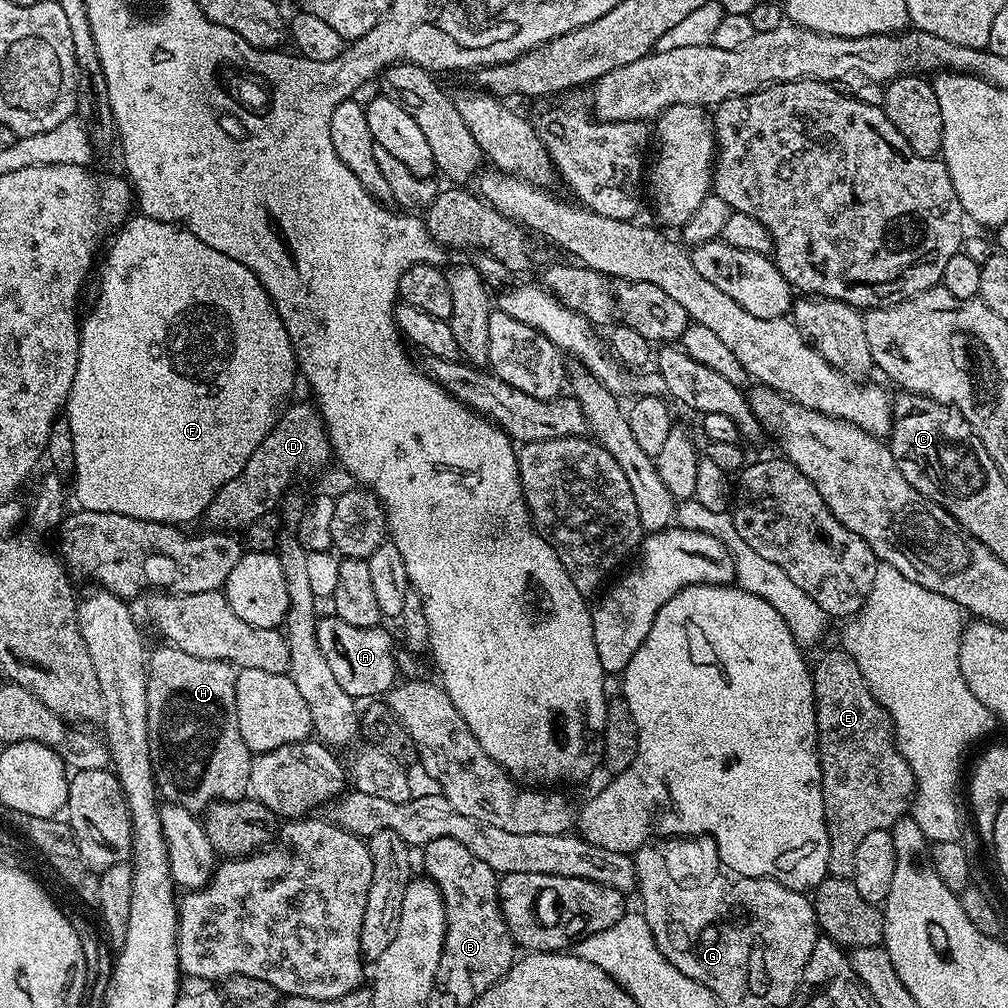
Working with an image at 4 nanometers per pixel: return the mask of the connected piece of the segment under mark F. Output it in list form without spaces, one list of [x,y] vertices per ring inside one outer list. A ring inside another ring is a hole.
[[[143,214],[129,215],[111,237],[108,261],[100,276],[100,305],[83,321],[80,330],[80,353],[74,374],[72,389],[66,405],[66,419],[70,422],[70,434],[74,434],[74,466],[76,467],[76,500],[83,510],[126,514],[139,520],[153,520],[159,524],[184,526],[187,520],[200,520],[205,508],[210,506],[214,494],[230,478],[234,478],[246,466],[250,454],[258,450],[258,442],[266,438],[281,407],[280,399],[298,380],[298,365],[292,349],[290,334],[266,294],[262,282],[242,262],[234,262],[222,250],[206,246],[202,238],[190,234],[175,222],[155,220]]]

